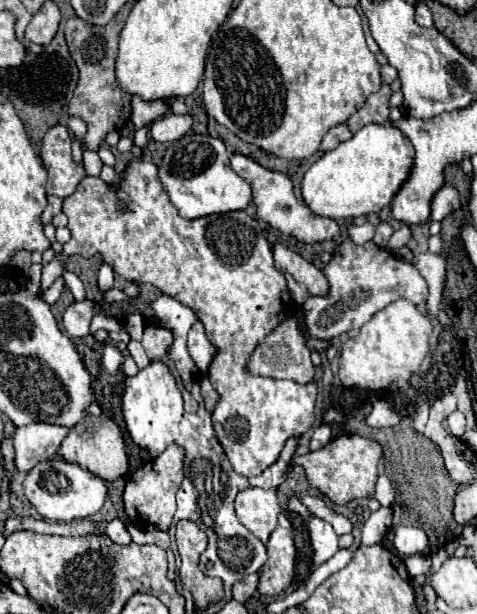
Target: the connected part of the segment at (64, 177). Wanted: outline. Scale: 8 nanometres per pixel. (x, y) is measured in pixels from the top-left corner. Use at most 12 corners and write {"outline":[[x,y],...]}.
{"outline":[[66,126],[42,142],[48,194],[66,198],[86,176]]}

